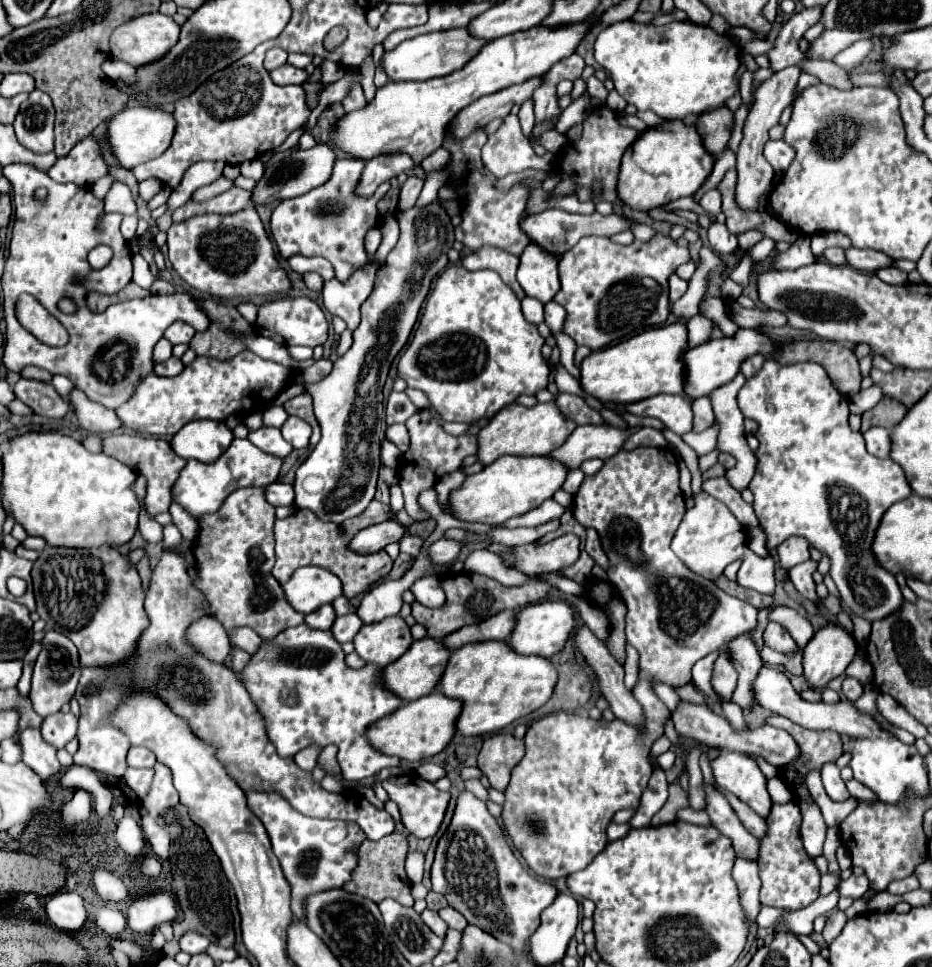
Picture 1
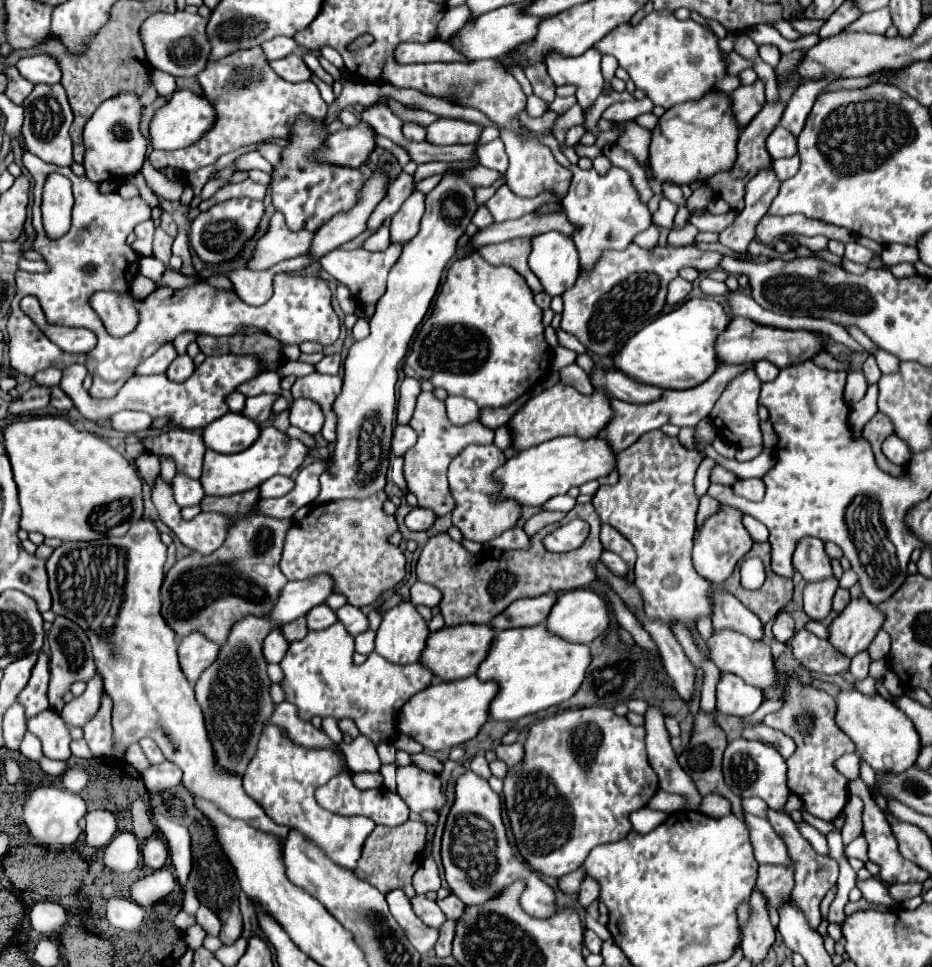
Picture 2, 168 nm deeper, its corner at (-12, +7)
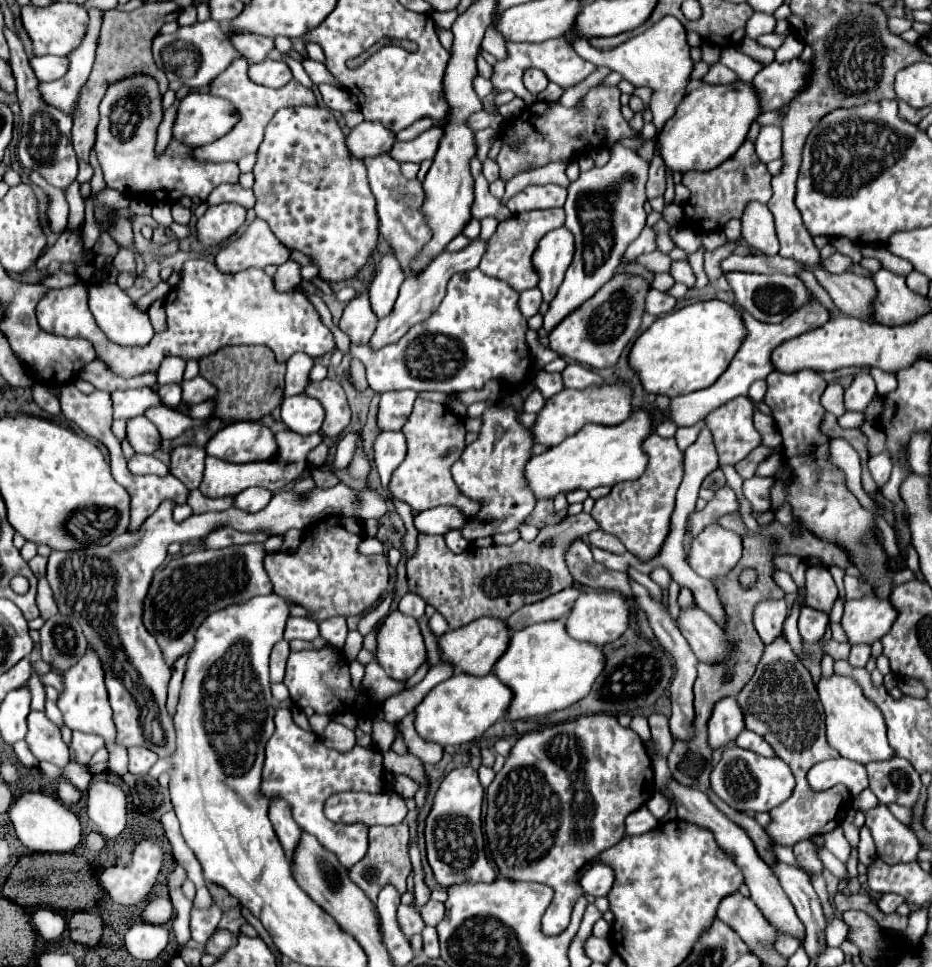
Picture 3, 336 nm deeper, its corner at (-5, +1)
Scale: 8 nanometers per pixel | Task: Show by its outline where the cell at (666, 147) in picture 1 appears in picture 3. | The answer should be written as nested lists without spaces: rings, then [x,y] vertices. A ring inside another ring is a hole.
[[[745,82],[733,86],[705,84],[689,92],[657,134],[657,152],[671,174],[709,172],[731,158],[743,144],[751,122],[759,116],[757,96]]]

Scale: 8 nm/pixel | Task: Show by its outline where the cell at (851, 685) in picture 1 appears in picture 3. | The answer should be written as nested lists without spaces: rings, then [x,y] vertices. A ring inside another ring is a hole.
[[[861,644],[861,646],[853,646],[851,654],[849,654],[849,664],[853,668],[865,668],[865,664],[871,658],[871,646],[869,644]]]

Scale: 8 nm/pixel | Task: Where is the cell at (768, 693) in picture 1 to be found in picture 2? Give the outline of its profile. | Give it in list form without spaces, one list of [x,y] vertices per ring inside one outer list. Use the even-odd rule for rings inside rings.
[[[714,630],[712,636],[706,640],[706,646],[710,650],[710,660],[716,664],[720,672],[732,672],[740,678],[744,678],[748,684],[758,688],[774,688],[778,682],[778,672],[772,662],[770,648],[762,640],[748,640],[748,636],[736,632],[736,630]]]

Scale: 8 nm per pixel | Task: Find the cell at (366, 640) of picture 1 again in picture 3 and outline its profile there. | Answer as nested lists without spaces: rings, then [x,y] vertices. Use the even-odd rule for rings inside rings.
[[[391,610],[377,632],[375,658],[397,680],[411,678],[425,662],[425,644],[419,622],[399,610]]]

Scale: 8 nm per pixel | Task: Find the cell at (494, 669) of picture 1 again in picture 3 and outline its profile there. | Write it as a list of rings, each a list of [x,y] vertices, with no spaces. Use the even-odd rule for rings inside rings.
[[[551,620],[511,632],[509,646],[491,672],[513,690],[513,700],[505,718],[521,720],[569,708],[585,698],[585,694],[589,694],[589,686],[593,686],[597,674],[603,670],[603,664],[605,658],[599,646],[569,638],[563,620]]]

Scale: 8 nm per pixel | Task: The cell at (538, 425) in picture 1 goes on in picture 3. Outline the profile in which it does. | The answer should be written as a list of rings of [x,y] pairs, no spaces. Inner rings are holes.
[[[609,384],[609,386],[589,386],[585,390],[563,390],[549,398],[543,410],[537,412],[537,420],[531,426],[531,436],[535,444],[555,446],[565,438],[577,434],[587,424],[613,426],[627,420],[633,412],[631,406],[631,386],[627,384]]]

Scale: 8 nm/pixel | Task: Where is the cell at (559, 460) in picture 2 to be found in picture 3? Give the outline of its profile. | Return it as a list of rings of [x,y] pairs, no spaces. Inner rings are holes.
[[[645,412],[631,414],[617,426],[591,424],[581,428],[575,436],[549,448],[539,456],[531,456],[525,464],[525,480],[537,500],[555,498],[571,490],[591,490],[597,486],[615,486],[623,480],[635,480],[647,466],[641,442],[649,436],[649,416]]]

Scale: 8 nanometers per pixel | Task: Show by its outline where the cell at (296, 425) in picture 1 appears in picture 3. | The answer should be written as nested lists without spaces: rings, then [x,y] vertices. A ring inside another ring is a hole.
[[[305,394],[285,398],[281,404],[281,420],[289,430],[297,434],[319,432],[323,418],[325,418],[323,406]]]

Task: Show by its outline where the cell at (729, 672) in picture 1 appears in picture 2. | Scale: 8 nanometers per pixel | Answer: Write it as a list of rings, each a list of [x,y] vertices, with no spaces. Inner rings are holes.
[[[722,674],[716,688],[716,710],[724,716],[750,716],[762,704],[762,690],[746,684],[740,676]]]

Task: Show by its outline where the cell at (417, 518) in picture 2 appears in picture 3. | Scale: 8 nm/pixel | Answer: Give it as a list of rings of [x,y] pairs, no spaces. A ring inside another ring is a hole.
[[[439,506],[433,510],[423,510],[415,514],[413,524],[419,532],[425,534],[445,534],[449,530],[459,530],[467,518],[461,518],[453,506]]]

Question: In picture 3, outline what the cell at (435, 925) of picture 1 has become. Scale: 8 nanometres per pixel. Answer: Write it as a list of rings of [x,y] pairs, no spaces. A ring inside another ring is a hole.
[[[399,904],[397,918],[399,918],[399,922],[401,922],[401,930],[403,930],[407,936],[421,934],[423,928],[425,928],[425,922],[421,920],[419,910],[417,910],[413,904]]]

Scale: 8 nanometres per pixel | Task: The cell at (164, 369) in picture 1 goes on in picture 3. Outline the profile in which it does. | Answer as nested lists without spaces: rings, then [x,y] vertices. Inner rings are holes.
[[[163,384],[163,386],[159,386],[157,394],[165,402],[165,406],[173,408],[173,406],[177,406],[177,402],[181,402],[181,384]]]

